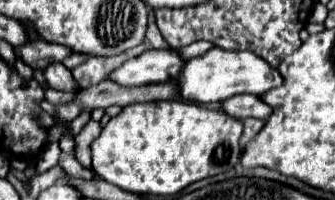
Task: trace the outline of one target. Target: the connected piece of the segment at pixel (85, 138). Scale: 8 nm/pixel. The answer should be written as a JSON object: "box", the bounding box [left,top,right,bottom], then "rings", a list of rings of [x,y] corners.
{"box":[75,121,101,167],"rings":[[[89,121],[83,131],[75,137],[75,151],[77,151],[77,161],[83,165],[83,167],[91,167],[91,161],[89,161],[89,145],[97,139],[97,135],[101,133],[101,125],[99,121]]]}

